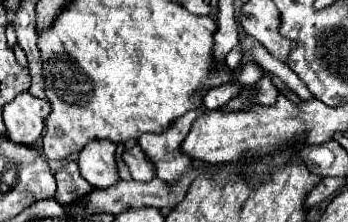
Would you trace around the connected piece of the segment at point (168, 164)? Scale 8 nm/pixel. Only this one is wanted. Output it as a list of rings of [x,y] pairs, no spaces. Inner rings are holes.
[[[193,110],[181,116],[167,132],[163,134],[143,134],[139,146],[155,162],[157,178],[163,182],[175,182],[193,168],[193,158],[181,150],[181,142],[187,138],[191,124],[203,110]]]

